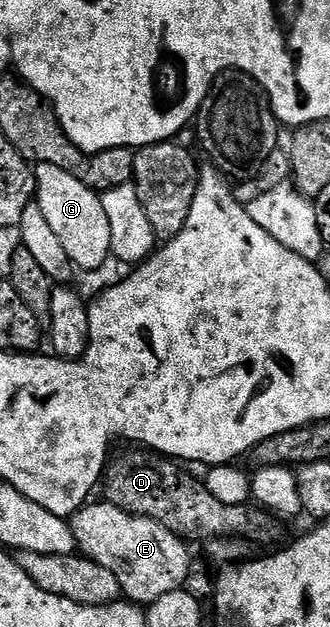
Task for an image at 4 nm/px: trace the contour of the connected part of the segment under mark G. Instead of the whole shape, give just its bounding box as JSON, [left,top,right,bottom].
[33,164,111,269]

